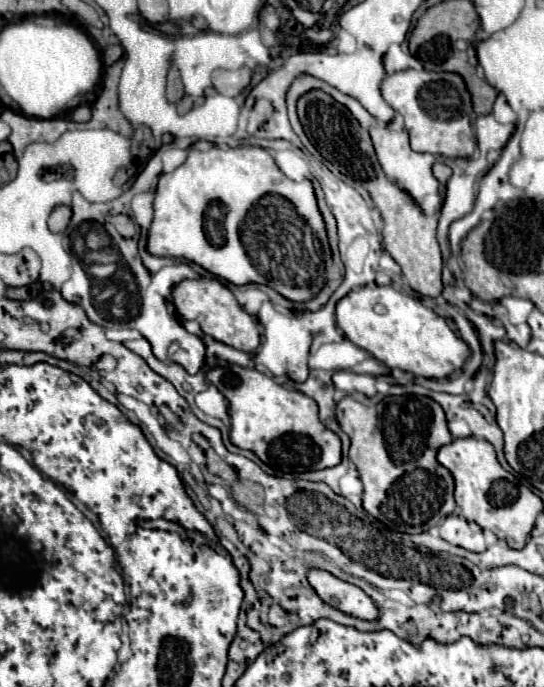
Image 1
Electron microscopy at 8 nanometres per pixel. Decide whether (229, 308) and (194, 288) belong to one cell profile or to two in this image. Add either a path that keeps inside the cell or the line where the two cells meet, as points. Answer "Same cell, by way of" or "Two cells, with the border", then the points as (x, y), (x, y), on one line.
Same cell, by way of (202, 305)

